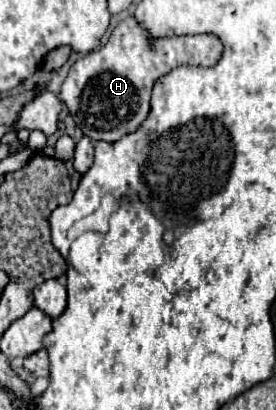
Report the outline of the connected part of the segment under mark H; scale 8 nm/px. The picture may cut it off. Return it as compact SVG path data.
M133 17L121 21L105 47L93 49L71 67L59 97L69 107L75 123L91 141L117 141L135 131L149 113L153 81L177 65L215 65L223 45L215 35L193 35L149 41Z

